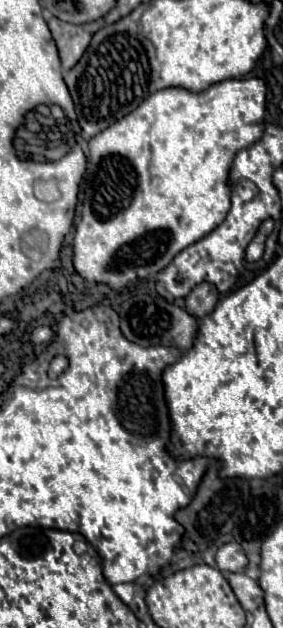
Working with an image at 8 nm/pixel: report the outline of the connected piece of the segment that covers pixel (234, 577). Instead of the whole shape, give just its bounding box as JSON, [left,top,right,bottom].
[226,573,264,611]

